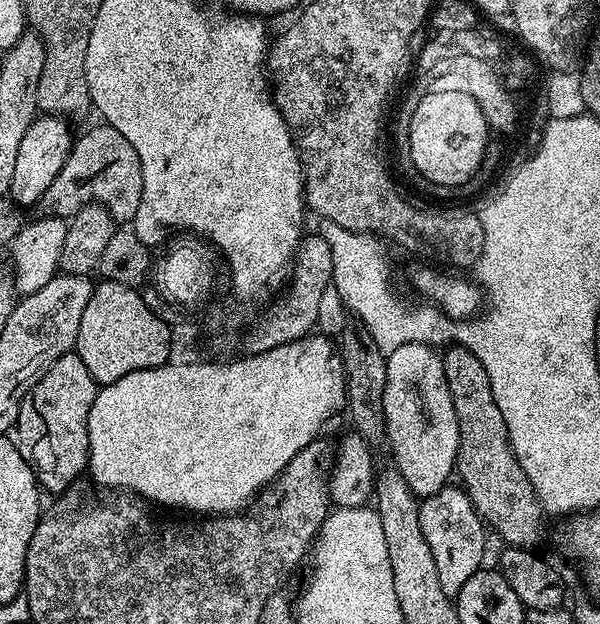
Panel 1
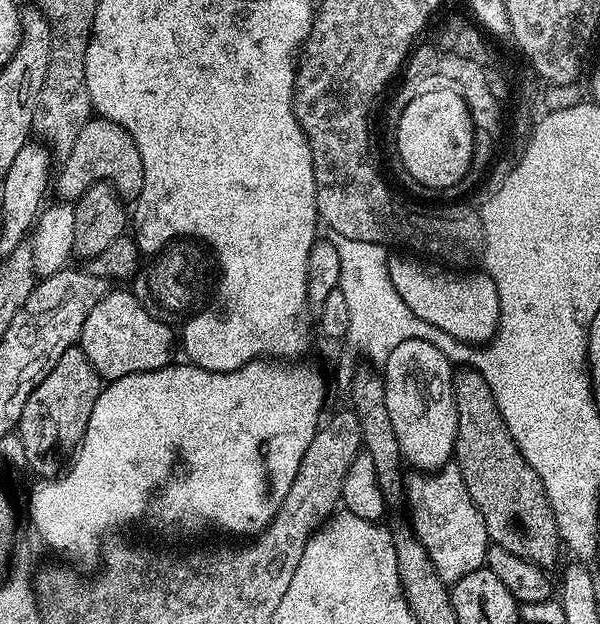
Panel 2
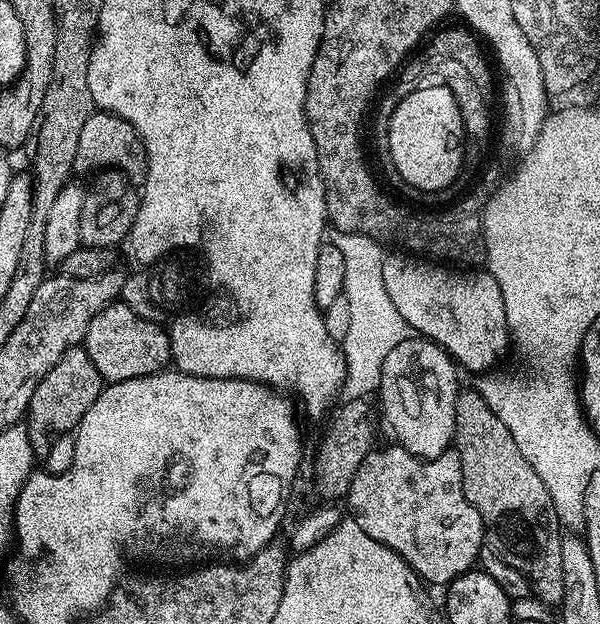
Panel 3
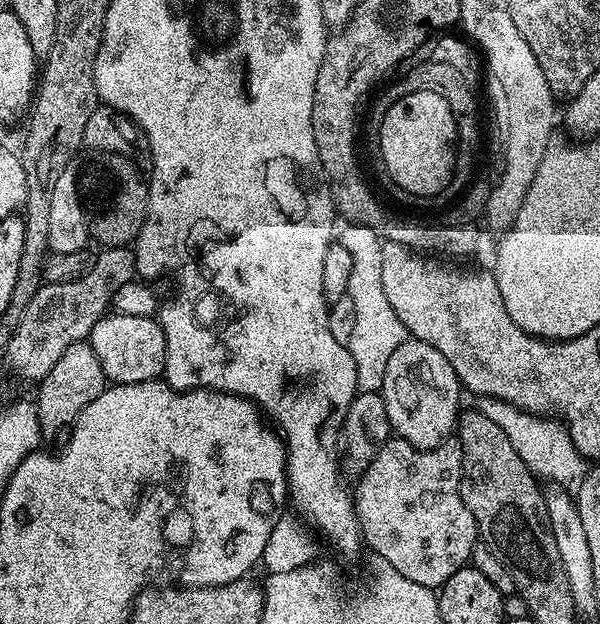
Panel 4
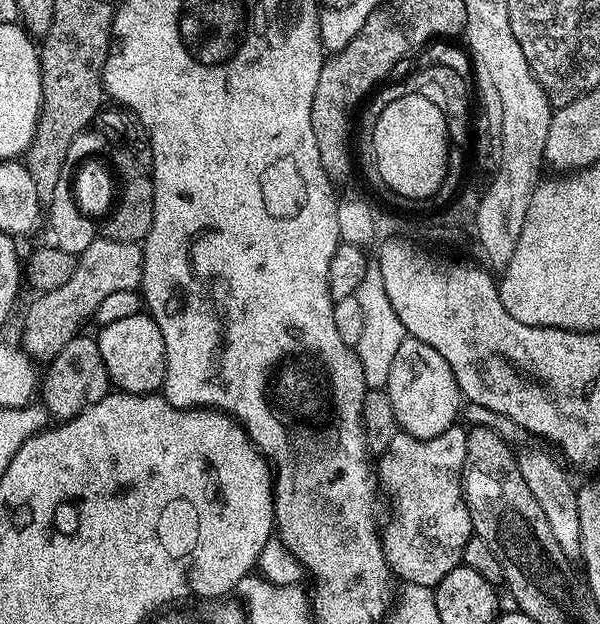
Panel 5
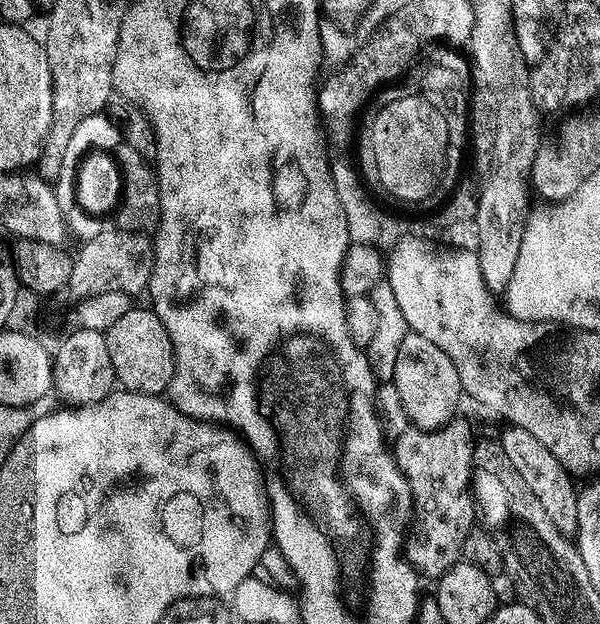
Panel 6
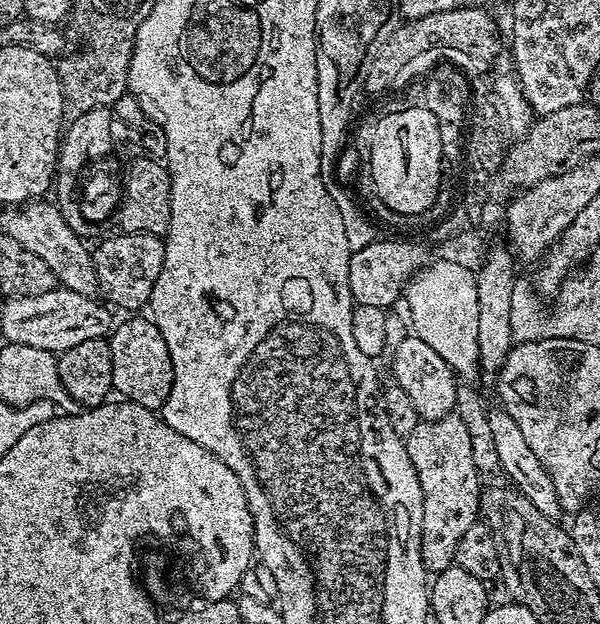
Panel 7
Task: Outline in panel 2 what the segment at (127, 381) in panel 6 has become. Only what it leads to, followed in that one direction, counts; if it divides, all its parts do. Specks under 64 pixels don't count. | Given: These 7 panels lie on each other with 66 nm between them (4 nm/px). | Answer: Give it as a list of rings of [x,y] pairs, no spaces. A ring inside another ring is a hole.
[[[110,290],[86,314],[86,322],[82,322],[82,334],[78,347],[90,358],[90,366],[105,381],[126,378],[139,372],[153,372],[159,368],[167,368],[173,363],[172,332],[165,321],[159,320],[151,312],[147,312],[136,297],[135,291],[116,292]]]

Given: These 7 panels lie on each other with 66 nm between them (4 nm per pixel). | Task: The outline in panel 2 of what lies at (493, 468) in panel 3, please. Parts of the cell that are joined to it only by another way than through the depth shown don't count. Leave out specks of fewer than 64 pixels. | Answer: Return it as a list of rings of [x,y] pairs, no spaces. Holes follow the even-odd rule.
[[[468,366],[453,375],[452,389],[458,418],[454,463],[462,470],[466,490],[470,490],[470,498],[486,522],[489,541],[539,568],[551,569],[562,545],[546,490],[538,474],[522,458],[486,378]]]

